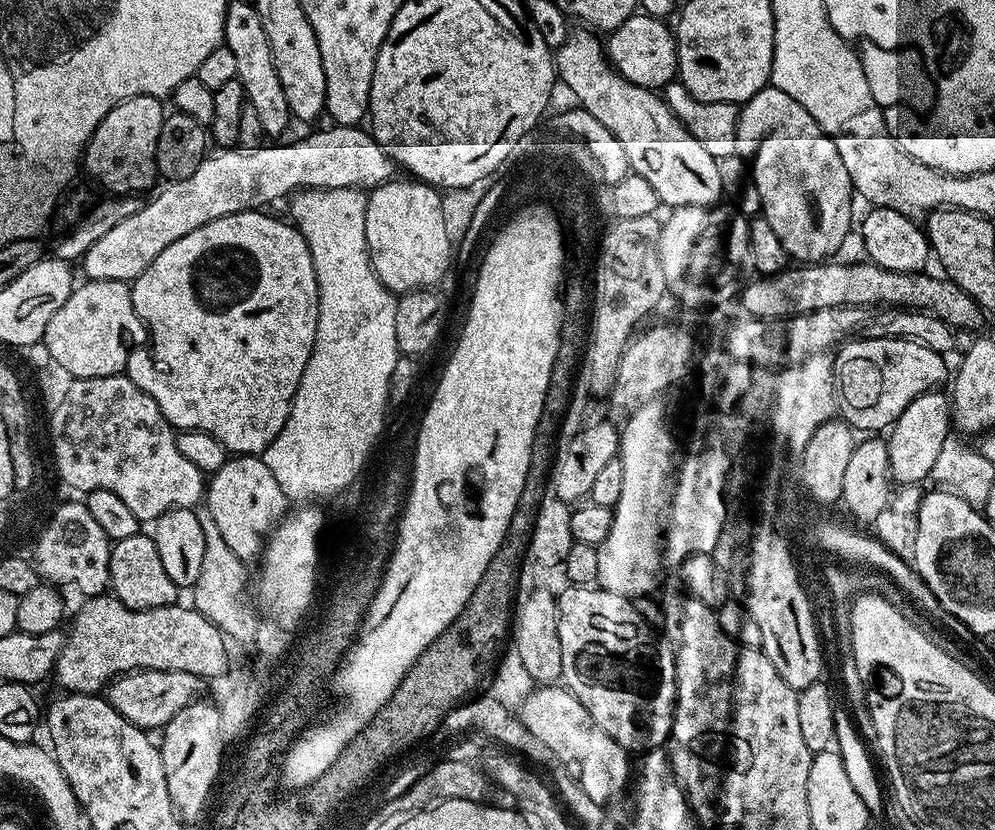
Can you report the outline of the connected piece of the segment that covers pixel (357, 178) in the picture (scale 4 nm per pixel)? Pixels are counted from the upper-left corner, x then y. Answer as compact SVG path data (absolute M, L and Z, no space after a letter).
M328 126L325 132L314 132L305 140L300 140L297 144L280 144L284 142L276 142L273 148L269 146L261 146L258 148L225 148L223 150L216 150L205 155L203 162L198 166L198 170L194 170L194 174L190 174L190 178L182 178L181 180L174 180L165 183L164 189L157 194L153 200L145 199L140 205L138 214L130 214L130 218L125 218L119 226L114 226L114 230L110 230L102 238L98 238L98 242L94 242L94 246L90 246L90 250L86 250L83 259L88 263L88 273L86 273L89 280L127 280L129 282L137 280L147 268L154 262L154 258L158 258L158 254L162 254L162 250L166 250L166 246L174 246L174 242L178 242L178 238L186 238L186 234L194 234L194 230L198 230L202 226L206 226L206 222L214 222L218 218L226 218L230 214L238 214L239 212L254 212L257 210L267 209L267 204L272 204L275 200L283 201L295 189L306 188L320 188L327 190L329 188L362 188L371 190L377 188L379 184L385 184L388 180L393 179L394 165L392 159L380 149L378 141L373 140L367 131L363 132L363 127L360 126Z

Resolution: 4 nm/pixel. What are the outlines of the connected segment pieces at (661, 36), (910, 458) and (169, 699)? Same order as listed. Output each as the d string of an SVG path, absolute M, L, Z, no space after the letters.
M633 14L626 18L626 22L622 22L622 26L611 29L609 40L606 40L606 55L613 68L620 73L621 76L643 88L653 90L662 90L667 84L673 83L677 79L678 69L676 67L676 37L673 29L668 28L663 19L658 16L650 16L647 14Z
M933 390L914 398L914 402L902 410L887 433L888 471L895 483L897 480L908 486L913 482L924 482L932 476L932 467L942 453L944 441L950 436L950 400L942 393L943 391Z
M145 668L142 672L128 672L125 676L117 676L106 689L106 699L114 710L118 710L118 714L122 714L122 718L126 718L134 726L145 730L160 730L178 710L193 703L200 684L201 677L189 672L159 672Z

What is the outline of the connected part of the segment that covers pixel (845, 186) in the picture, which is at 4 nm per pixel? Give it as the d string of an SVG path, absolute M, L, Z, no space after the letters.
M765 86L745 100L740 108L736 151L750 161L752 181L754 186L758 186L760 195L762 219L770 222L789 258L801 265L831 261L835 257L832 255L854 232L854 189L850 174L846 174L846 166L842 163L842 154L838 154L838 146L834 146L832 137L820 129L818 122L814 122L814 118L810 118L810 114L806 114L794 98L790 98L790 94L782 94L782 90Z

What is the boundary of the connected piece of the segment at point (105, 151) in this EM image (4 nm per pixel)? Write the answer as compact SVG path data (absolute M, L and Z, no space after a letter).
M135 96L118 102L88 141L82 153L83 167L88 167L92 176L100 172L109 193L140 194L143 188L151 186L152 179L157 179L156 147L166 115L166 109L160 104L163 103L158 96Z

